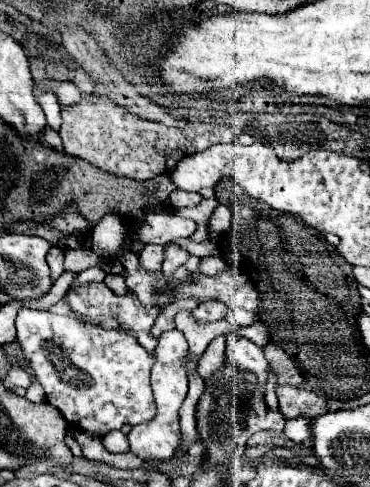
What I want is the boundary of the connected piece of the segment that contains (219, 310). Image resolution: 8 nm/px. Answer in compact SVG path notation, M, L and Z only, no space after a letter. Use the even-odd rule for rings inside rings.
M212 298L212 300L208 300L208 302L202 302L198 308L194 308L192 314L194 314L194 318L198 318L198 320L212 322L212 320L224 318L226 306L224 306L224 302L216 302L216 300Z

